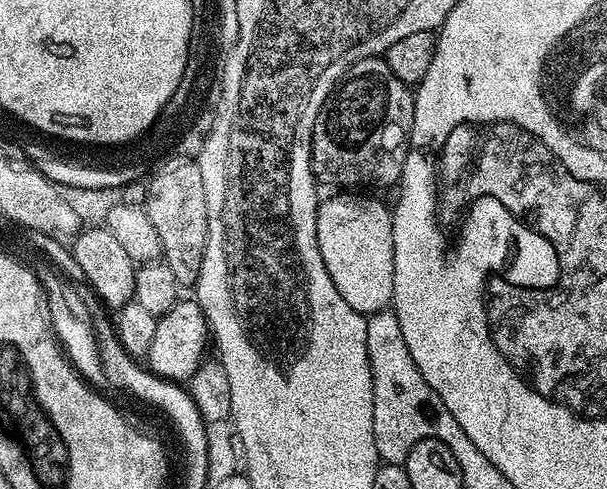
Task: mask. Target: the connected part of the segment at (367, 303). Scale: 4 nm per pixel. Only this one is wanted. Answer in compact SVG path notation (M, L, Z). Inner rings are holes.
M334 193L331 199L323 198L318 205L316 217L316 237L320 245L320 257L324 257L324 269L332 277L332 285L340 289L340 297L352 305L360 314L367 317L385 311L391 306L394 297L394 242L392 225L394 216L389 206L385 207L370 193Z

